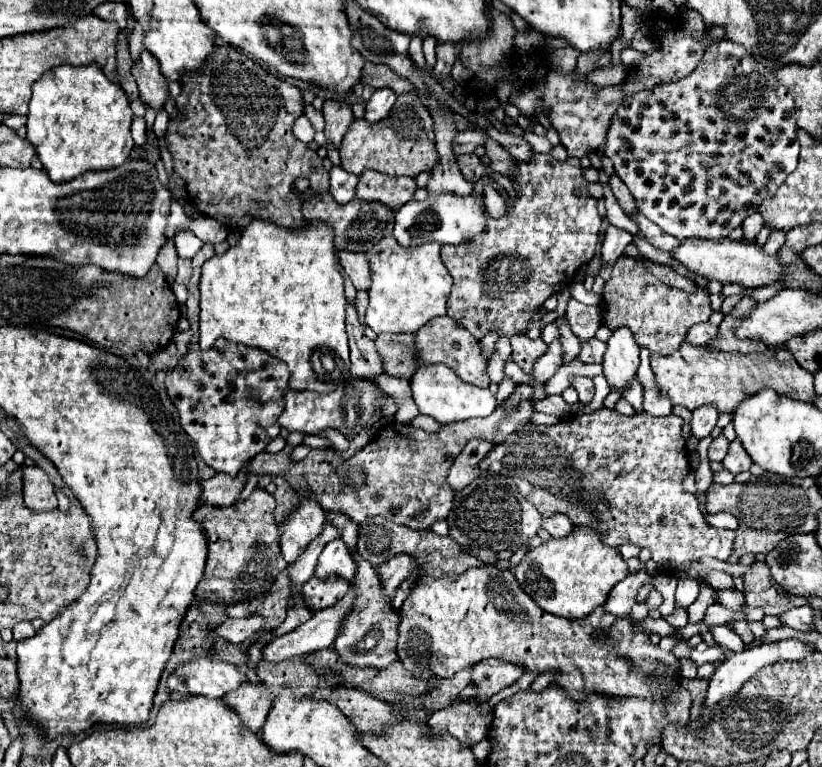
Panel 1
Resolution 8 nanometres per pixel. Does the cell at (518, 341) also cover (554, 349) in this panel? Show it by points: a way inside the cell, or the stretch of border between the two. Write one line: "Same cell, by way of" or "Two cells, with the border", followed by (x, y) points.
Two cells, with the border (531, 374), (533, 372), (533, 365), (547, 352), (548, 346)

